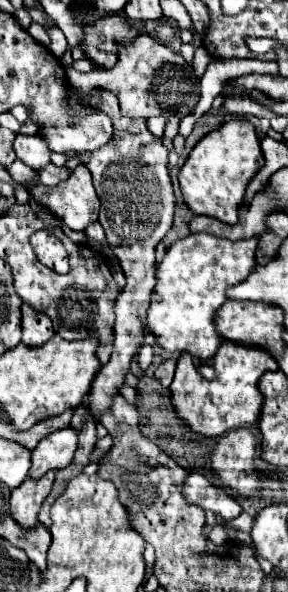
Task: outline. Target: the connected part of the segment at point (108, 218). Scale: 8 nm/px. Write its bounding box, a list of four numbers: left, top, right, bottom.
[66,89,174,417]

